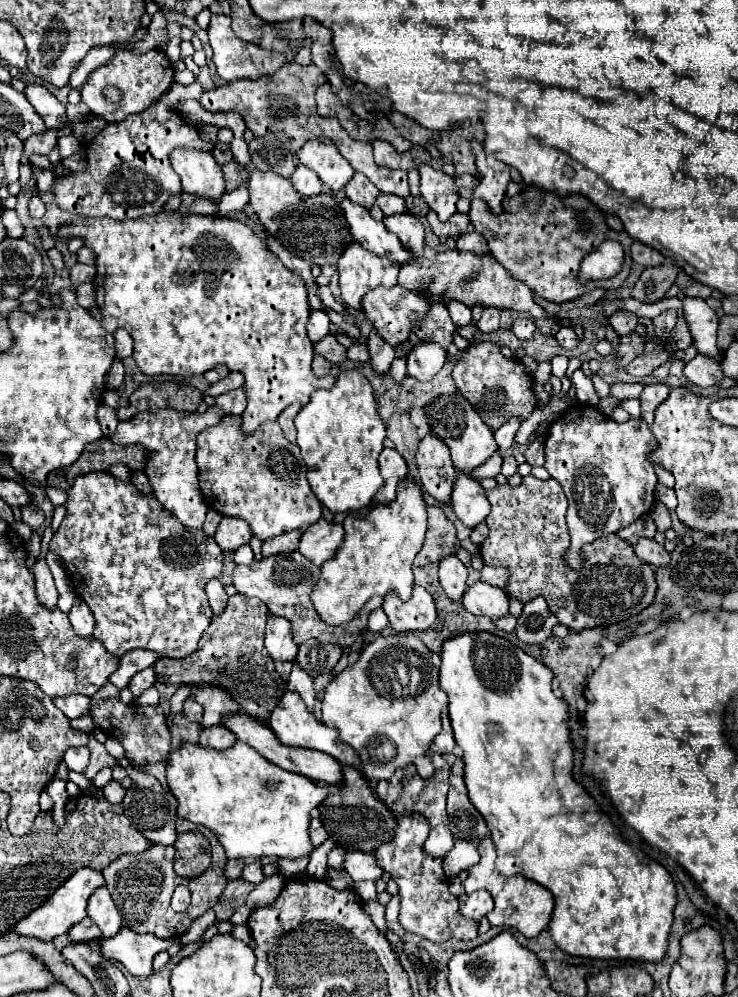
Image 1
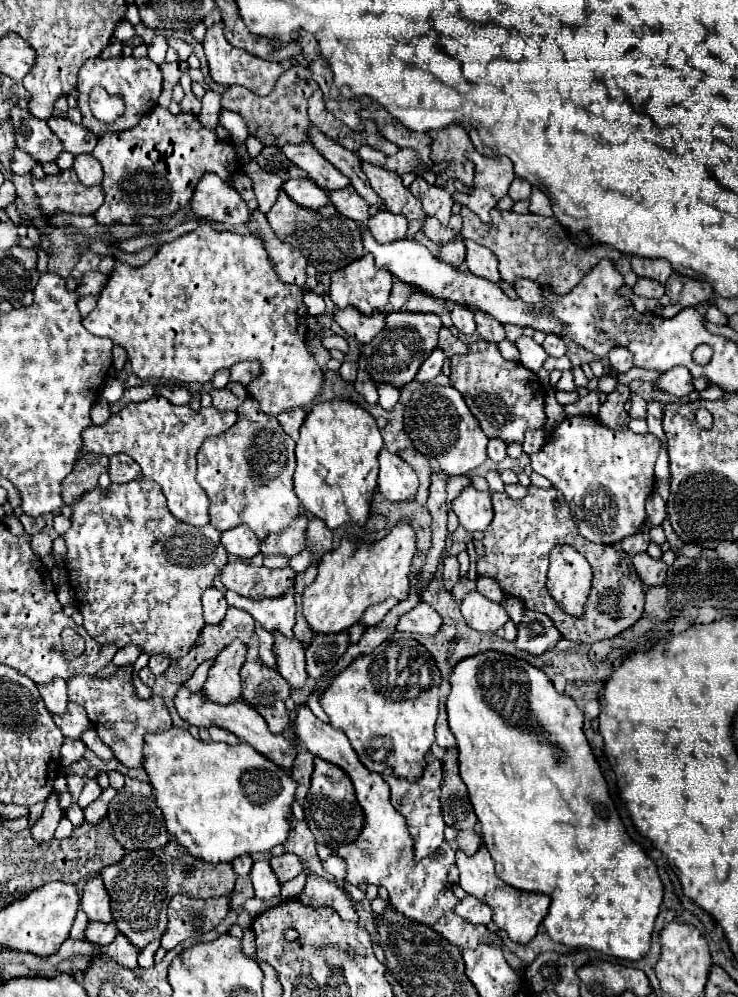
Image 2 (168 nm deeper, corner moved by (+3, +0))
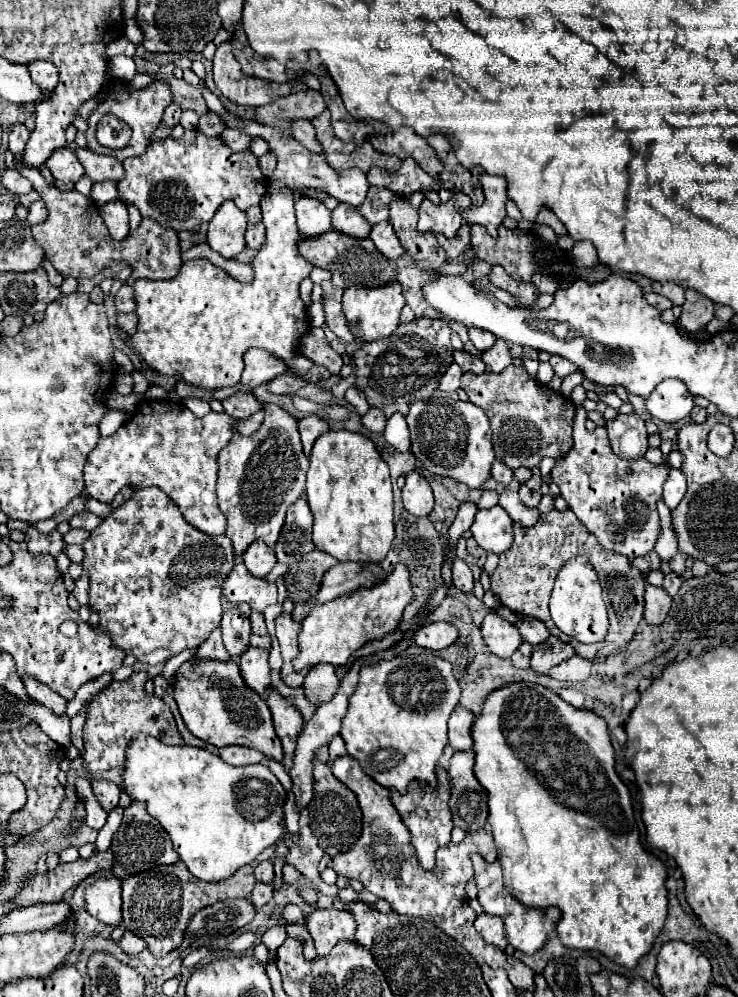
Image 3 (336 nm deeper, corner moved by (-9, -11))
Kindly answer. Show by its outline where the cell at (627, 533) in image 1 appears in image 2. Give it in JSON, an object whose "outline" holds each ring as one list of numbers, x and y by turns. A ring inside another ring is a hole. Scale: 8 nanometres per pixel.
{"outline":[[644,528,644,530,640,530,640,532,636,532,636,534,628,536,628,538,624,538,624,540,620,542,620,548,622,548,626,554,632,556,632,554,644,552,646,546,648,546,648,542,650,542,650,536,648,536,648,530]]}

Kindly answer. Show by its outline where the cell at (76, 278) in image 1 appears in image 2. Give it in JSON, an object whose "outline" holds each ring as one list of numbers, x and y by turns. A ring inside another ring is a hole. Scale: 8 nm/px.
{"outline":[[98,270,86,272,86,274,82,274,82,278,80,278,80,284,78,284,78,288,76,288,76,294,78,294,78,296,88,296,88,294,98,296,100,290,104,288,104,284,106,284,106,274,100,274]]}

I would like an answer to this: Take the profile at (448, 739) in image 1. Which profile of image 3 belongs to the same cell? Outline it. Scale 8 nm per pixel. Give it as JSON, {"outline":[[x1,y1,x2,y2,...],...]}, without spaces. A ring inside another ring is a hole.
{"outline":[[456,707,448,721,448,743,454,751,468,751,472,749,472,711,464,711,464,707]]}

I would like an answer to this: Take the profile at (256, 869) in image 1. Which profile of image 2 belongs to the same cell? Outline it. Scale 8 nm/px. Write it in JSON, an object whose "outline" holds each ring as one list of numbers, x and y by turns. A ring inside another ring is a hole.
{"outline":[[266,860,262,862,254,862,252,866,252,872,250,872,250,878,252,878,252,884,254,884,254,892,258,898,272,898,280,892,280,882,278,878,274,876,270,864]]}

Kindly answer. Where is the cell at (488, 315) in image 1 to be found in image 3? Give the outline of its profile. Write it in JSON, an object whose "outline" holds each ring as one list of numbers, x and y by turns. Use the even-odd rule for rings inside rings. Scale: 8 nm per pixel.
{"outline":[[498,339,496,345,494,345,492,349,488,349,488,351,484,351,480,357,482,357,482,361,486,363,486,367,488,367,490,371,494,371,494,373,500,373,502,369,506,369,506,367,512,363,508,345,506,345,506,341,502,341,502,339]]}

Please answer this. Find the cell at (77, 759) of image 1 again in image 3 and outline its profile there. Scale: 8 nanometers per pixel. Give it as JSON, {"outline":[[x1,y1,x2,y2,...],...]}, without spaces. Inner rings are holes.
{"outline":[[84,705,76,717,70,719,70,727,72,727,72,743,78,747,78,751,84,751,84,743,82,743,82,727,86,723,86,715,88,715,88,705]]}

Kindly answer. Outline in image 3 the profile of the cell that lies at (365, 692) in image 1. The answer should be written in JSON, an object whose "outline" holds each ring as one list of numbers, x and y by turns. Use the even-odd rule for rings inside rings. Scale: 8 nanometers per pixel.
{"outline":[[404,653,390,661,374,665,362,665,360,681,350,697,348,713,342,719,340,737,346,743,346,751,354,757,364,773,386,789,406,791,410,781,418,781,422,787,436,787,436,765,448,743,446,725,448,717,458,705,460,685,452,675,452,665,434,653]]}

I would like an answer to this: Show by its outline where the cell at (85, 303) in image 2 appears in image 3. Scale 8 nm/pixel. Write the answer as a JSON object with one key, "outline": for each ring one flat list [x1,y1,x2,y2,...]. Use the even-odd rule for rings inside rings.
{"outline":[[120,313,118,315,118,327,120,329,124,329,128,335,134,335,134,331,136,331,136,323,138,323,138,319,136,319,136,313]]}

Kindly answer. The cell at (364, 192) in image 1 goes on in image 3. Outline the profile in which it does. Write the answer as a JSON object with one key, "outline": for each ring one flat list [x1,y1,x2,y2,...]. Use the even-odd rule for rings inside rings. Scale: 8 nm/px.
{"outline":[[340,203,332,211,332,229,354,239,366,239,370,233,370,223,366,223,366,219,360,215,356,207]]}

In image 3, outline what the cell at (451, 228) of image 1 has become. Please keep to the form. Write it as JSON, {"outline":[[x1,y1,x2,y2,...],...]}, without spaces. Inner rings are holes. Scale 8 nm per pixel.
{"outline":[[440,235,440,237,436,237,436,239,438,239,440,247,446,251,446,257,448,257,448,259,460,257,462,251,464,251,464,247,466,247,466,243,468,243,468,235,464,235,464,239,462,239,460,235,454,237,454,239,448,239,448,237]]}

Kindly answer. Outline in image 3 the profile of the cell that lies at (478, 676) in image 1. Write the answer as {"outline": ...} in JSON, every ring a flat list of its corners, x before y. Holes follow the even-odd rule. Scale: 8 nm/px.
{"outline":[[512,683,498,691,492,691,484,703,482,715,476,717,472,727,472,739,474,739,474,753,476,753,476,765,474,773,480,781,480,785,488,791,488,823,492,827,494,843,498,847,498,861,504,871,504,887,508,893,518,899,526,907,558,907,562,911,562,919,558,921,558,937,560,941,570,949,582,949,582,951,600,951,608,959,612,959,618,965,624,965,628,969,638,965,638,959,646,955,652,949,652,943,656,935,660,933,664,919,666,919,666,907,668,907,668,891,664,887,664,881,668,877,668,871,664,863,652,855,646,855,638,843,640,833,632,811,632,799,628,787,622,783,614,769,614,747,608,735,606,721,600,719,596,713,586,709,576,709,560,699,554,691,532,685,528,689,526,683]]}

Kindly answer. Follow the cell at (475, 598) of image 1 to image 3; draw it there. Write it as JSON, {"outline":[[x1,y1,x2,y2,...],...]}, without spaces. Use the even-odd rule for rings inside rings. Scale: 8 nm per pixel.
{"outline":[[496,613,486,615,486,619,482,623,482,637,484,637,488,649,492,651,492,655,496,655,500,659,512,657,512,653,522,645,522,637,520,637,518,629]]}

